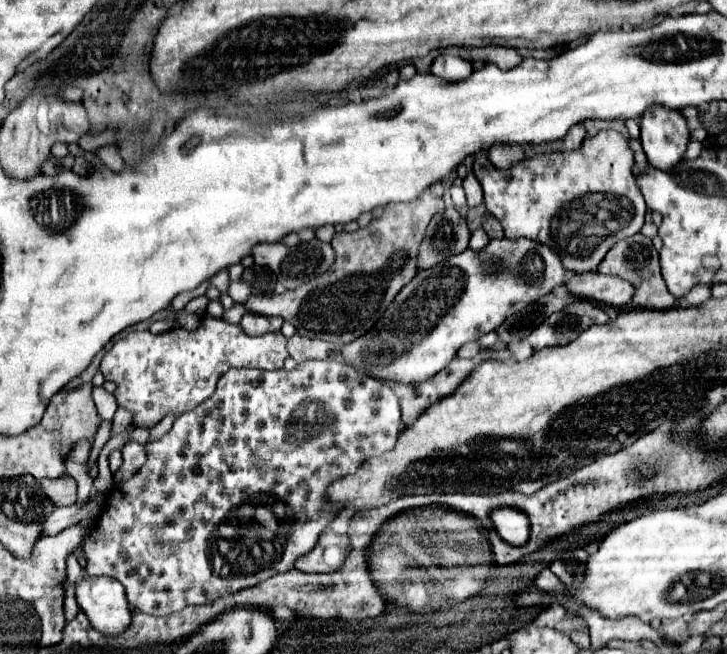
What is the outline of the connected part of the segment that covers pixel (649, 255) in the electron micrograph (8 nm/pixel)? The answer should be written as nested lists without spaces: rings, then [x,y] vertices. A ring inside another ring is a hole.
[[[636,233],[628,239],[618,241],[604,257],[604,261],[598,265],[600,273],[608,273],[608,275],[618,275],[630,283],[636,283],[636,295],[630,303],[630,307],[658,307],[658,309],[666,309],[666,307],[674,307],[676,299],[668,293],[666,283],[660,275],[660,265],[658,265],[658,251],[654,249],[652,241],[648,237],[644,237],[642,233]]]

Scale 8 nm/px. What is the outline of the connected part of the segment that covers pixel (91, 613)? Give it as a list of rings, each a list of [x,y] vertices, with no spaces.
[[[84,577],[76,583],[76,601],[92,627],[106,635],[118,635],[130,623],[124,587],[112,577]]]

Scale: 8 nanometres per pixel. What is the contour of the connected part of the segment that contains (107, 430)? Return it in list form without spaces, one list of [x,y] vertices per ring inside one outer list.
[[[103,422],[94,439],[93,446],[89,455],[88,459],[88,466],[91,468],[94,464],[97,463],[98,456],[100,451],[102,450],[103,446],[106,444],[106,442],[111,437],[111,428],[112,428],[112,422]]]

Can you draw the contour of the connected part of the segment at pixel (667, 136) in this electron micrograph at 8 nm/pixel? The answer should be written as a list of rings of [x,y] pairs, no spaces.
[[[650,107],[650,111],[642,115],[640,129],[640,141],[652,167],[668,171],[682,161],[690,133],[680,111],[676,113],[666,111],[664,107]]]

